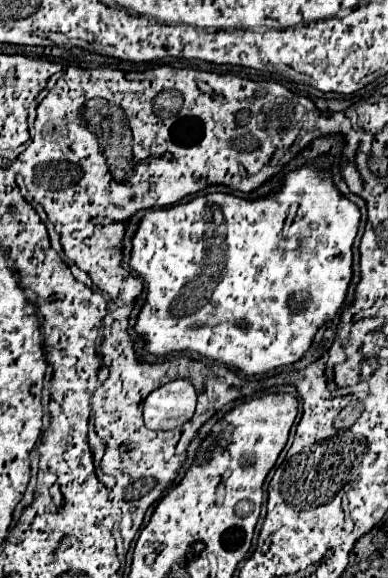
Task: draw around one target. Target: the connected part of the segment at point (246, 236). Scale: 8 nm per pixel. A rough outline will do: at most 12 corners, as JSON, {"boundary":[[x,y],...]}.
{"boundary":[[329,157],[147,211],[149,353],[291,365],[345,303]]}

